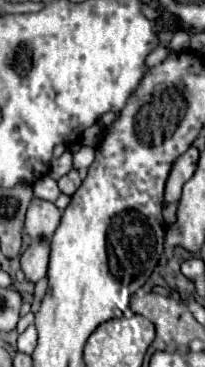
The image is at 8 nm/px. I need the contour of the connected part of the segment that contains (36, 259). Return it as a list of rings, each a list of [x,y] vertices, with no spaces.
[[[47,240],[43,242],[33,242],[23,254],[21,254],[21,270],[25,278],[35,284],[47,274],[47,262],[49,262],[49,244]]]

